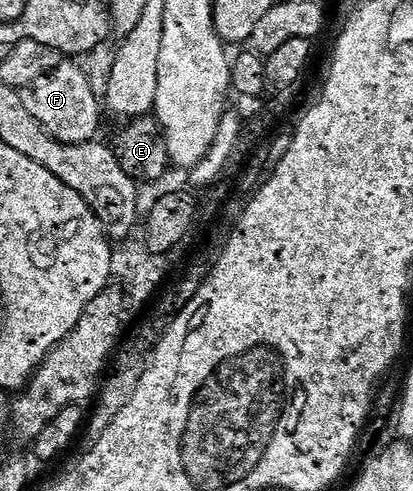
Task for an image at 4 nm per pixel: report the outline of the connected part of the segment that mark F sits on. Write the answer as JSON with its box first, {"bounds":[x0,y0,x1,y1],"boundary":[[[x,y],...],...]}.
{"bounds":[20,60,103,145],"boundary":[[[62,60],[59,67],[39,79],[35,83],[20,90],[21,102],[31,115],[35,115],[37,122],[56,139],[63,143],[78,145],[94,140],[101,129],[101,113],[103,105],[99,100],[99,93],[93,90],[89,77],[80,69],[80,64],[72,60]]]}

